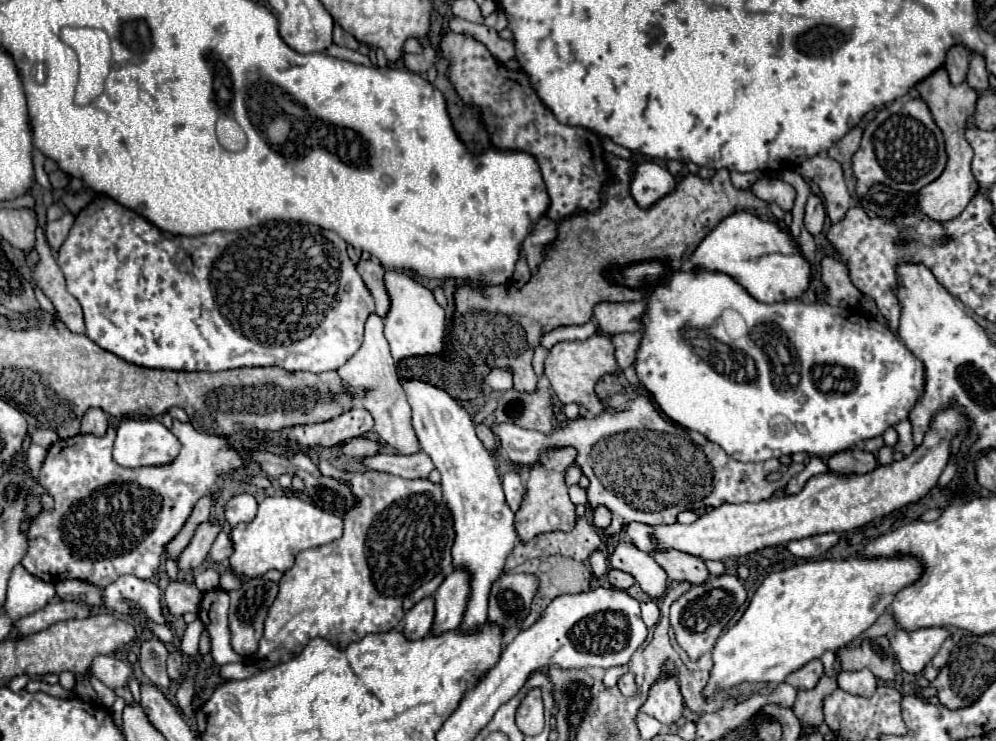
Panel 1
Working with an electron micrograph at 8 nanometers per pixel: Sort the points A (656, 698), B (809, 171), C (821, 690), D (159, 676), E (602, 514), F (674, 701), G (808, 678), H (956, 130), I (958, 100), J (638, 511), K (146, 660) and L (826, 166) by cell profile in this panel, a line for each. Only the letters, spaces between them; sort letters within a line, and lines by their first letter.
A F
B L
C
D K
E
G
H I
J

